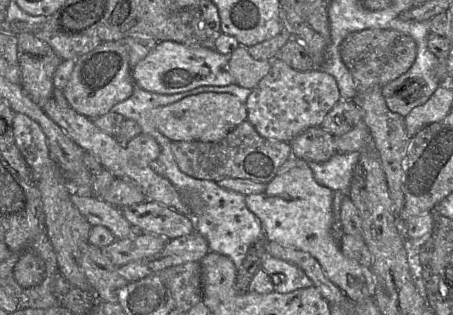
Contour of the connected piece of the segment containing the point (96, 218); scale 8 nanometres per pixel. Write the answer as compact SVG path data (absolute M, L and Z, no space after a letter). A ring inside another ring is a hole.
M72 191L71 201L92 226L107 227L115 239L137 236L138 230L125 219L121 209L110 205L101 198L83 197Z

